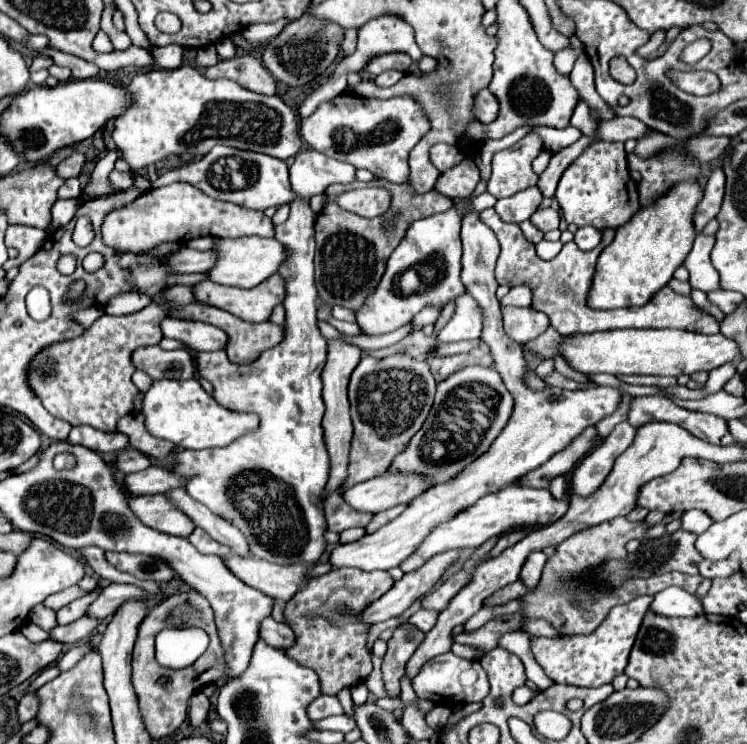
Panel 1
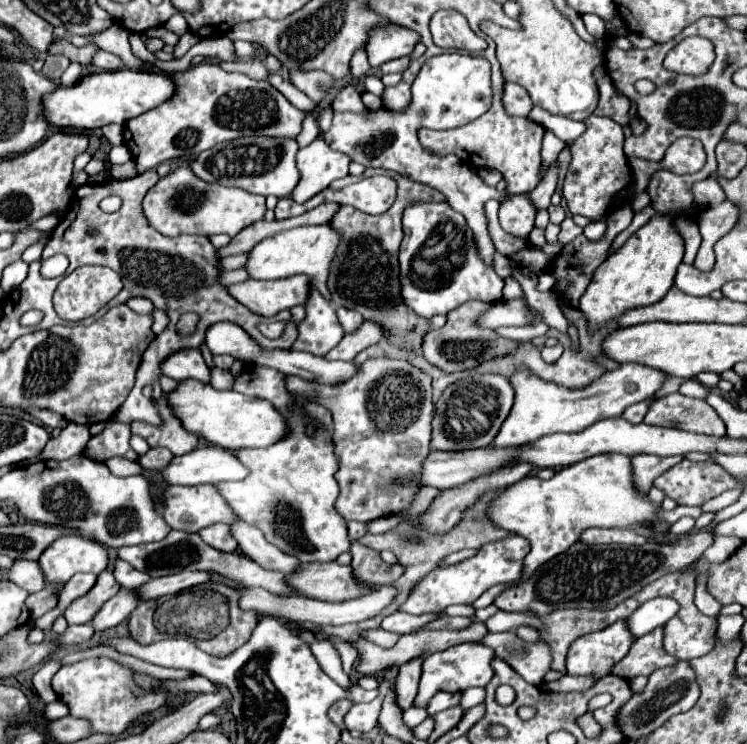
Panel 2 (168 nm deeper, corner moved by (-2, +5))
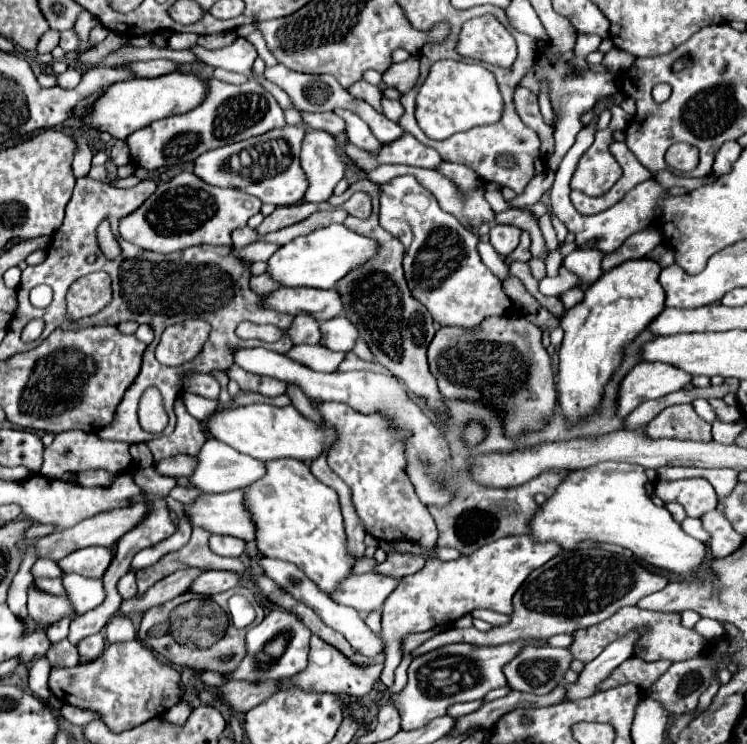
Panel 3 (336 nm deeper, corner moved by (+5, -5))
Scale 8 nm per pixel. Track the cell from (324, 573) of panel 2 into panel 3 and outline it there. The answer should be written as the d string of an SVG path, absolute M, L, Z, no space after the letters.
M365 573L365 575L349 575L339 587L329 593L335 603L357 609L361 615L369 611L379 611L391 591L397 587L397 579L387 579L385 575Z

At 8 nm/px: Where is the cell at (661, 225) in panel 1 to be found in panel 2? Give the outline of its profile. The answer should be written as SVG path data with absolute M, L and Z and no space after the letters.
M654 215L618 251L596 269L586 293L578 301L578 311L588 321L588 331L596 331L608 321L618 319L628 309L658 303L674 285L676 267L682 263L684 241L674 229L672 215Z

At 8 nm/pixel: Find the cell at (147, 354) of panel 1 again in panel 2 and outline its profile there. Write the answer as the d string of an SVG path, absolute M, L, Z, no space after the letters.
M182 349L170 355L162 365L162 373L176 381L198 379L202 383L210 383L210 369L198 349Z

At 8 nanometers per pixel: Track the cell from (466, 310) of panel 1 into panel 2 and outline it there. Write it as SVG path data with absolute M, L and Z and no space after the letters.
M514 299L514 301L496 301L482 317L480 317L480 327L484 329L498 329L506 325L530 325L534 323L534 315L528 309L524 299Z

